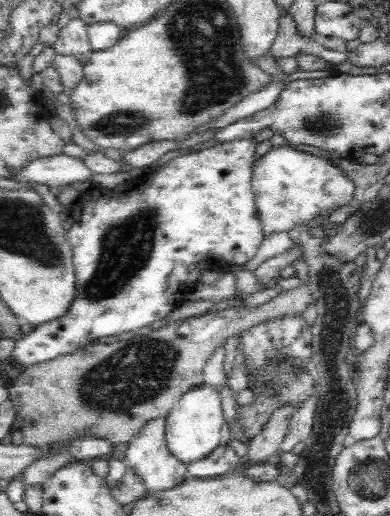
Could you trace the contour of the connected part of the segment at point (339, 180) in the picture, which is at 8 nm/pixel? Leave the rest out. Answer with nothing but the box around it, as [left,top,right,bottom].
[251,144,355,236]

